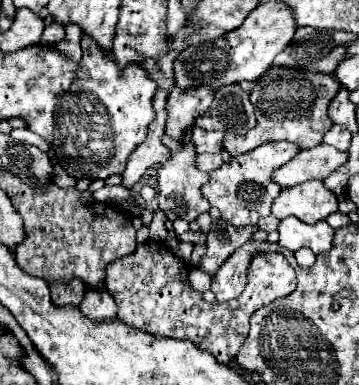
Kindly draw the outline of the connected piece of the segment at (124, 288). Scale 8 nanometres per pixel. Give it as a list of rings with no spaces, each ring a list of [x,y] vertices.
[[[148,239],[144,243],[138,243],[134,253],[108,263],[108,267],[106,267],[106,289],[112,293],[112,297],[118,305],[118,317],[122,321],[126,321],[128,325],[144,329],[148,333],[154,333],[156,337],[188,339],[196,347],[208,349],[220,363],[226,365],[236,357],[238,349],[242,347],[244,339],[248,337],[250,315],[256,309],[268,305],[270,301],[278,299],[278,297],[286,297],[288,293],[292,293],[292,289],[296,289],[296,273],[280,253],[258,253],[250,259],[248,283],[246,283],[246,289],[242,291],[242,295],[238,295],[236,299],[226,301],[226,303],[206,303],[202,299],[202,293],[192,289],[192,285],[188,281],[188,267],[184,265],[184,261],[178,259],[162,241]]]

